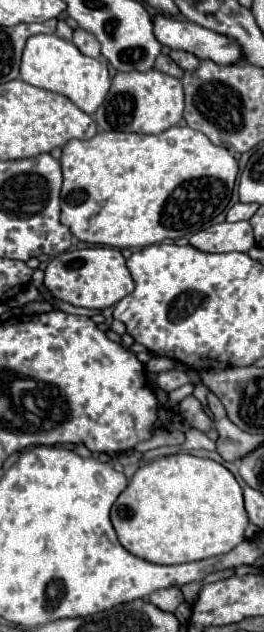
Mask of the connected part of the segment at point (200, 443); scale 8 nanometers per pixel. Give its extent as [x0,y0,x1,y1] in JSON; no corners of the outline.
[182,429,216,451]

